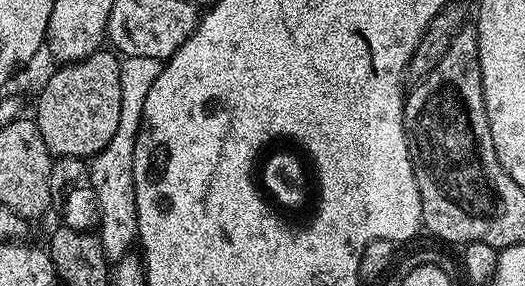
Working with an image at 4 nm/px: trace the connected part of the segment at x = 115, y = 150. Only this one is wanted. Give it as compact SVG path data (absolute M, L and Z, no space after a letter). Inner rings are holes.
M125 56L119 67L121 86L121 112L118 115L117 132L98 154L89 160L91 185L94 186L96 204L99 205L98 238L109 262L115 263L129 254L135 244L137 233L137 205L133 185L133 149L140 128L142 106L150 86L157 80L163 67L159 59Z

